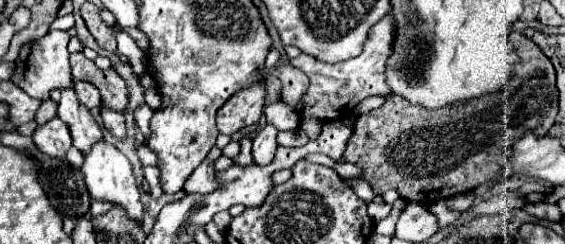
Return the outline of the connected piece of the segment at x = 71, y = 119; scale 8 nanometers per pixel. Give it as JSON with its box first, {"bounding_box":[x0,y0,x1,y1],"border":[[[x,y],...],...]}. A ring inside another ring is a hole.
{"bounding_box":[58,88,102,154],"border":[[[62,88],[58,116],[68,124],[72,132],[72,144],[80,152],[86,154],[90,146],[102,138],[102,130],[96,124],[90,110],[84,104],[78,104],[78,96],[74,88]]]}

